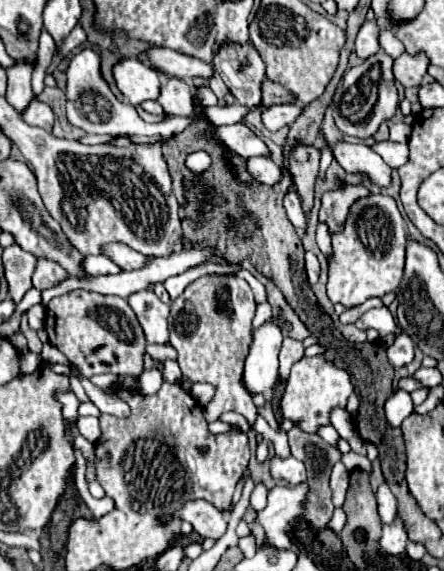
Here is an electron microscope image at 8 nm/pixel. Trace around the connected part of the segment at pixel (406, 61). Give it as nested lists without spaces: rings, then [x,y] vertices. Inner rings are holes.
[[[403,53],[393,61],[393,77],[403,87],[419,87],[423,75],[427,73],[427,59],[423,55],[407,55]]]

